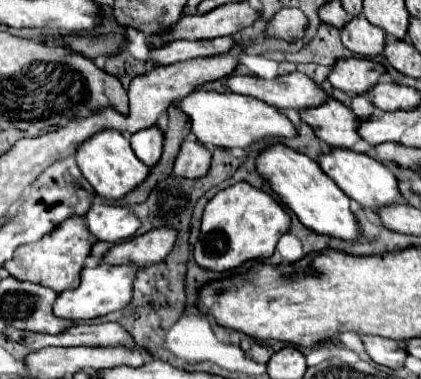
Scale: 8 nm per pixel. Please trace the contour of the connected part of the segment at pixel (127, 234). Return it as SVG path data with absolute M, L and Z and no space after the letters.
M97 202L89 208L85 224L97 240L105 242L121 242L125 238L131 238L139 228L139 220L135 218L135 214L127 212L121 206Z

